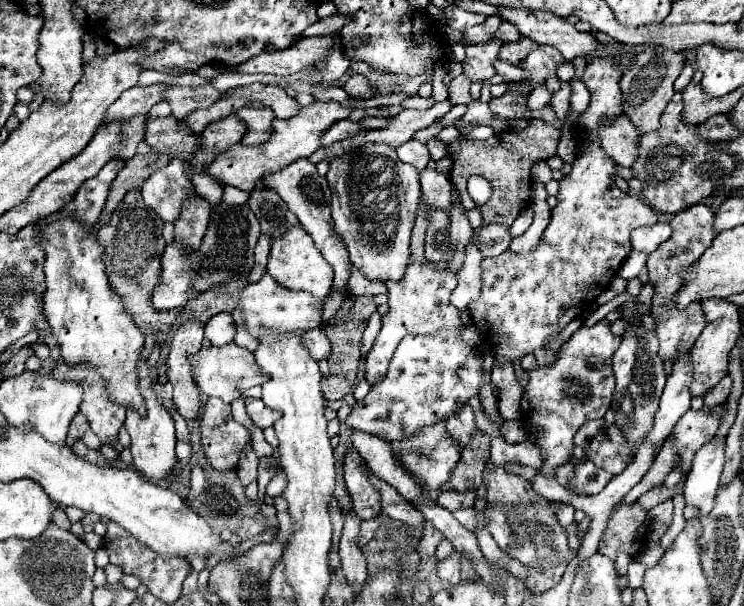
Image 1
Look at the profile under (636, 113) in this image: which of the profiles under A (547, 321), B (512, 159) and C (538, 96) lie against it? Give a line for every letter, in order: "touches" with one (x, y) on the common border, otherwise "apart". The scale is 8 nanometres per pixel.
A: touches (621, 91)
B: apart
C: apart

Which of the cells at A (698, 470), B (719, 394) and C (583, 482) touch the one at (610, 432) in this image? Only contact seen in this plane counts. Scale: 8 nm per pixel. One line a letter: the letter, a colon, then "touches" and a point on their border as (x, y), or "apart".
A: apart
B: apart
C: touches (599, 466)

